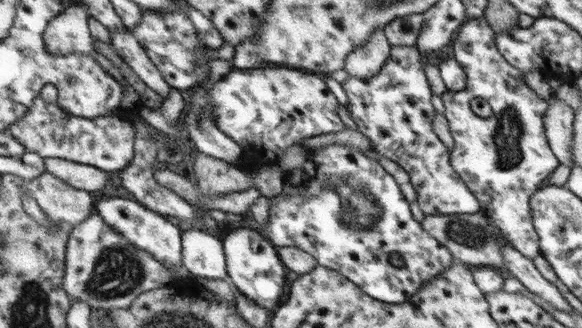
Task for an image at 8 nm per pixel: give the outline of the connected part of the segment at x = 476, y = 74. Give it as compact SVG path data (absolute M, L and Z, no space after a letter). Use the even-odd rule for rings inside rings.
M484 17L472 18L454 41L454 58L464 69L466 81L464 89L447 90L441 96L455 147L450 163L478 197L482 213L502 230L514 248L532 260L542 254L542 249L529 200L561 163L546 139L543 117L549 101L536 95L524 81L524 73L502 57L490 26ZM476 97L490 104L490 117L482 118L472 111L470 101Z

